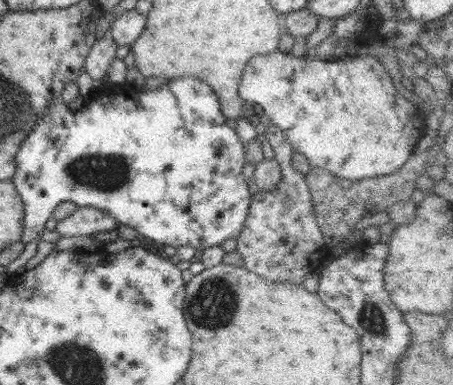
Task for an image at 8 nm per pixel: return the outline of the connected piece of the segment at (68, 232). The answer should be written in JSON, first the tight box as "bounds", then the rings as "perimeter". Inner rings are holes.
{"bounds":[56,207,119,237],"perimeter":[[[77,207],[75,213],[57,221],[56,231],[62,237],[89,237],[97,232],[117,229],[119,222],[110,214],[91,207]]]}

